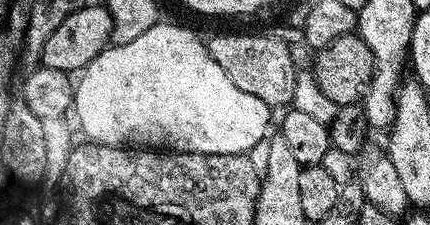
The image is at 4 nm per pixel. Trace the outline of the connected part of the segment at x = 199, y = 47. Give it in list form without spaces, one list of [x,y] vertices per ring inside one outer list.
[[[160,21],[154,23],[149,29],[145,29],[145,33],[141,33],[141,37],[136,37],[136,39],[128,43],[115,43],[108,46],[107,50],[101,52],[97,57],[93,57],[93,61],[89,66],[83,68],[75,83],[73,115],[79,118],[80,129],[87,134],[86,138],[92,143],[100,143],[101,145],[109,145],[110,147],[125,147],[130,145],[135,149],[162,149],[172,153],[245,155],[250,153],[253,147],[257,146],[259,142],[268,138],[269,132],[272,130],[270,127],[273,109],[268,103],[261,101],[261,97],[253,97],[253,93],[245,93],[245,89],[237,89],[237,85],[233,85],[233,81],[229,81],[225,69],[221,69],[221,65],[217,65],[217,61],[213,61],[206,42],[202,38],[199,40],[189,28],[182,27],[179,23]]]

